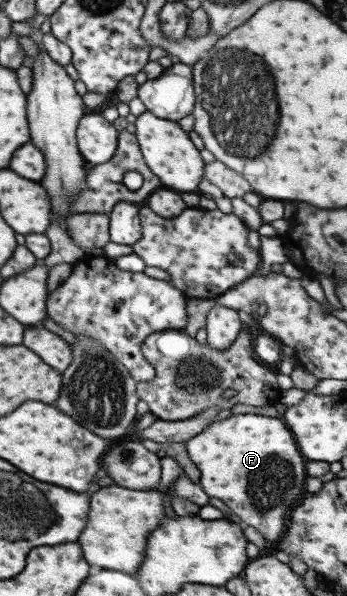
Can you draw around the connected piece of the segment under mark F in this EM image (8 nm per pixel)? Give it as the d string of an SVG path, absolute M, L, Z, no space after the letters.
M235 414L210 423L200 434L185 443L191 461L200 470L199 486L209 497L219 498L229 510L239 516L246 526L253 526L267 541L279 543L280 534L287 529L286 512L304 498L306 469L298 452L292 432L278 418L258 414Z

